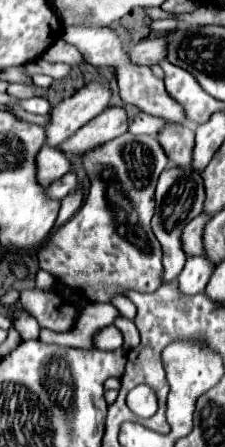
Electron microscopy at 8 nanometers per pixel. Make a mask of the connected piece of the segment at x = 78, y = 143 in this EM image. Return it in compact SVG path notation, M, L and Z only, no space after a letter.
M108 107L102 111L102 115L96 115L86 127L76 131L66 143L62 143L62 151L78 155L88 151L90 147L98 147L100 143L106 143L114 139L116 135L122 135L128 131L128 111L126 107Z

